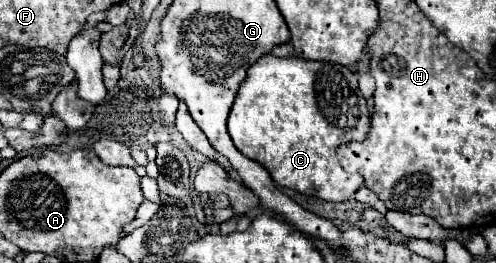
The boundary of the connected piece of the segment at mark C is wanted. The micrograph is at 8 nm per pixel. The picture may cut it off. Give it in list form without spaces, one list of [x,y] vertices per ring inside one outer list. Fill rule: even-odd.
[[[272,54],[262,56],[248,68],[248,76],[240,84],[238,96],[228,116],[228,132],[234,146],[244,156],[260,162],[270,172],[276,184],[330,202],[344,202],[352,198],[352,194],[364,184],[362,176],[344,172],[334,150],[340,144],[364,140],[368,128],[368,106],[366,100],[360,96],[358,78],[352,68],[300,58],[276,58]]]

